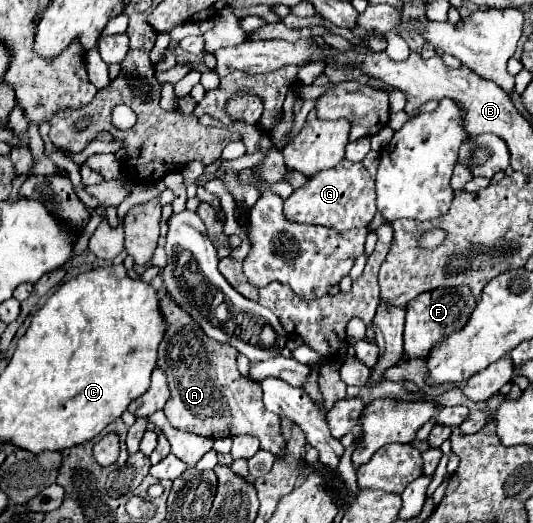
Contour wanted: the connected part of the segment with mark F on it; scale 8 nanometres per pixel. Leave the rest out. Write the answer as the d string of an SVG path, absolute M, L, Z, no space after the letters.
M457 286L457 288L439 288L427 294L421 294L419 298L411 300L405 306L405 356L407 358L427 358L431 354L431 348L435 342L441 342L443 338L451 336L455 330L461 330L467 324L467 318L475 310L475 298L471 296L469 288Z

